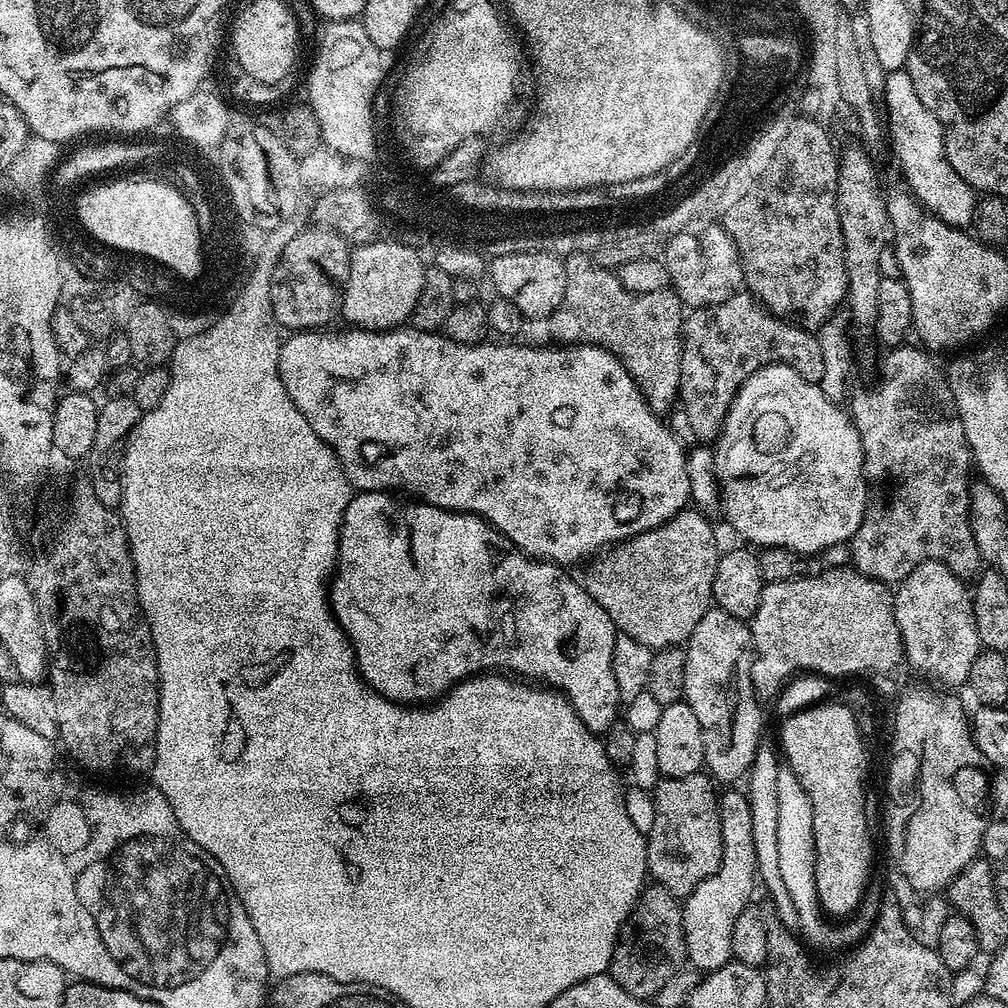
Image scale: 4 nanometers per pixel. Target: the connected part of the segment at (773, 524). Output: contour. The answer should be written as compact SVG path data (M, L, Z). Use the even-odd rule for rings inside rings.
M767 364L765 368L757 372L736 391L728 412L724 415L724 422L720 425L718 439L714 444L716 468L719 479L719 487L722 489L722 506L724 504L724 516L732 523L732 528L741 536L741 541L751 542L753 545L767 546L770 548L789 548L792 552L807 554L807 552L823 553L824 549L832 548L836 544L847 545L852 535L858 530L862 518L868 509L870 489L864 474L864 451L860 435L852 422L851 415L840 409L841 405L835 400L826 398L822 394L819 384L811 384L798 370L794 370L788 364Z

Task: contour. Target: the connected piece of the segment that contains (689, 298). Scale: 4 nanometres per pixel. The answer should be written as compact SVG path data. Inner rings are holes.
M715 220L701 222L693 230L686 229L670 235L662 259L668 271L671 291L693 309L709 308L718 302L726 302L726 298L741 291L744 284L740 252L730 234L726 234L724 227Z

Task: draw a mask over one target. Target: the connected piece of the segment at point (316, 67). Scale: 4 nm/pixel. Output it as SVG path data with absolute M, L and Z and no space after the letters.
M359 19L334 20L323 25L324 43L311 57L312 69L308 72L307 106L319 113L323 123L322 138L341 157L371 161L376 152L374 105L376 94L385 83L385 53L366 34Z

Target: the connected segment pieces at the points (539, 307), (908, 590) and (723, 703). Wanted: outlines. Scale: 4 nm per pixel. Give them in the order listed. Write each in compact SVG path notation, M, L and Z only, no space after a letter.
M501 251L501 256L496 256L492 260L492 284L496 287L495 295L501 300L514 302L518 310L524 315L525 321L532 320L547 321L558 310L562 298L566 294L566 270L564 269L564 260L553 253L544 252L521 252Z
M922 562L894 592L892 605L904 643L906 664L913 673L923 669L930 672L937 685L967 685L970 666L982 650L976 619L972 609L972 596L964 589L965 581L956 576L942 562Z
M713 606L708 609L702 622L694 626L686 642L684 653L686 654L684 700L692 707L694 714L698 714L698 726L702 726L704 762L707 771L712 771L711 775L717 781L736 780L739 776L740 779L747 777L754 762L756 748L762 741L760 731L764 728L764 712L760 709L761 701L756 695L756 687L752 681L754 649L751 627L737 616L726 614L720 608Z

